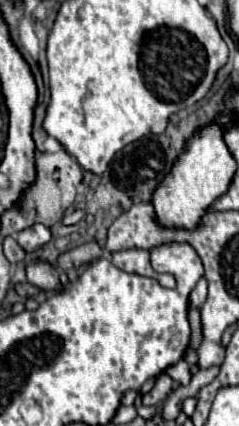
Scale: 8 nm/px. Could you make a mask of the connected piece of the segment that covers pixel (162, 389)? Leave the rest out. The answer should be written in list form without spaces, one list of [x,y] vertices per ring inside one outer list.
[[[165,373],[159,375],[155,387],[149,393],[143,395],[143,405],[159,405],[169,395],[171,387],[173,387],[173,379],[169,375],[165,375]]]

